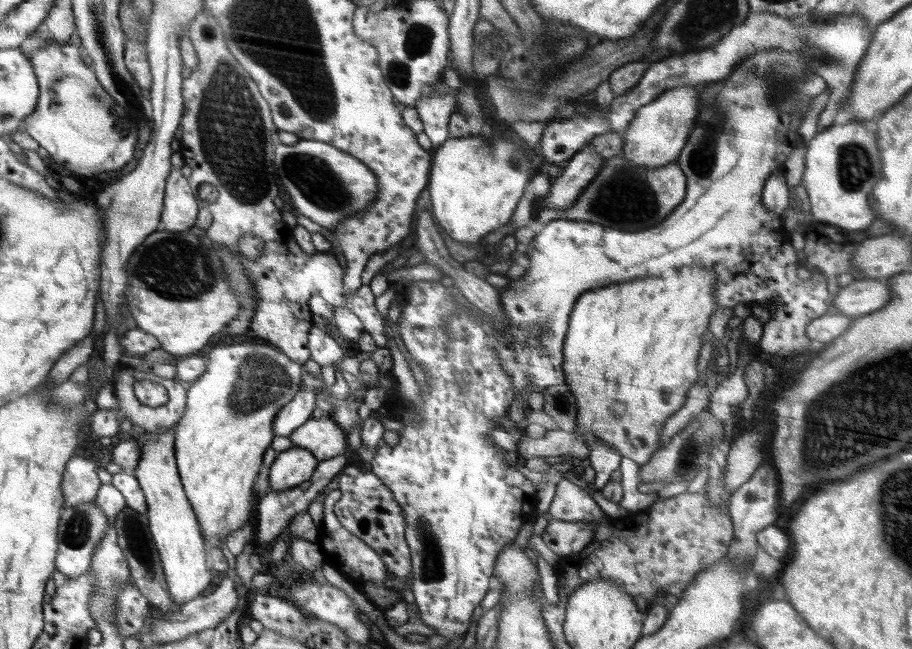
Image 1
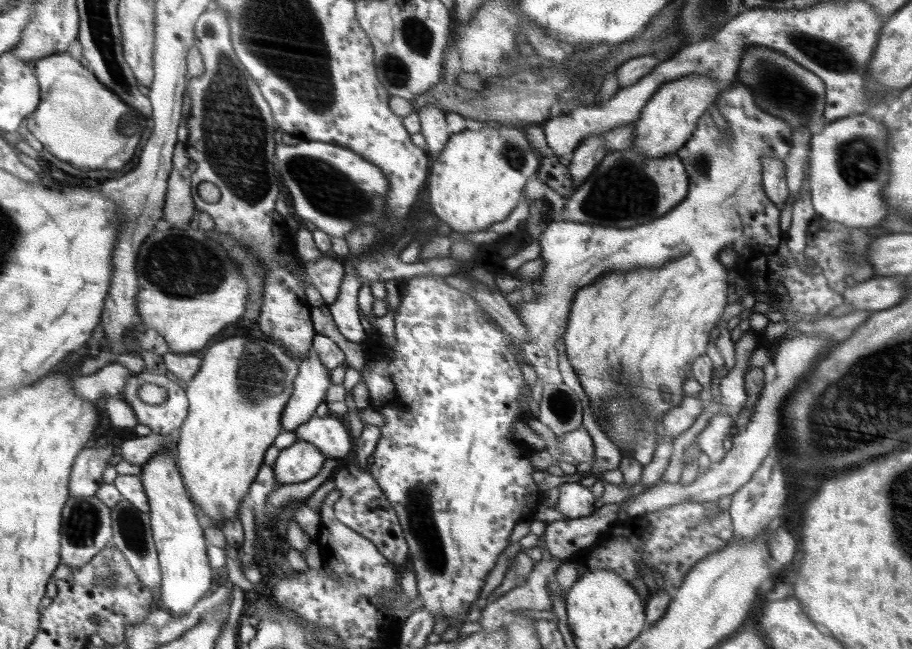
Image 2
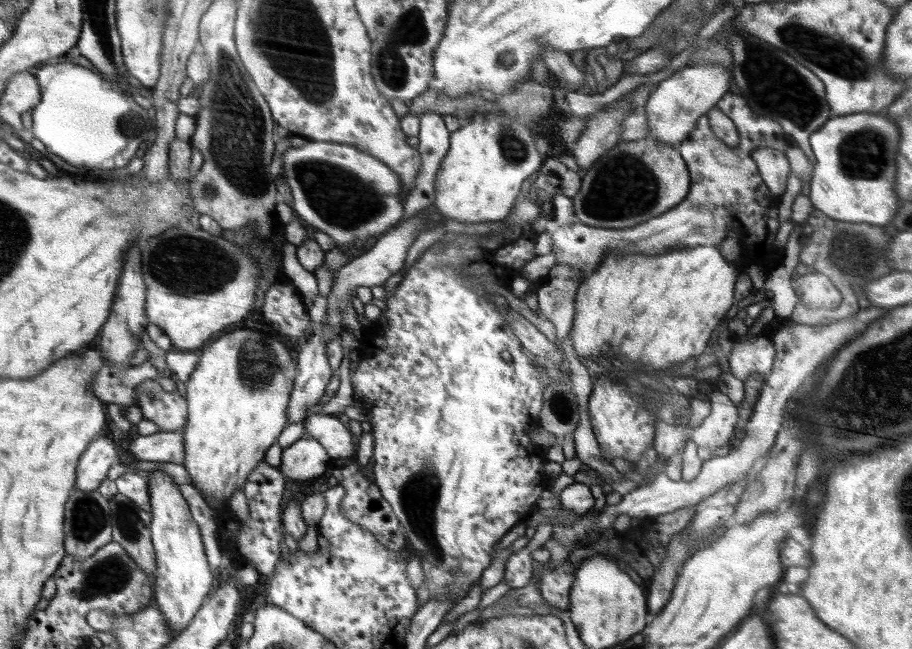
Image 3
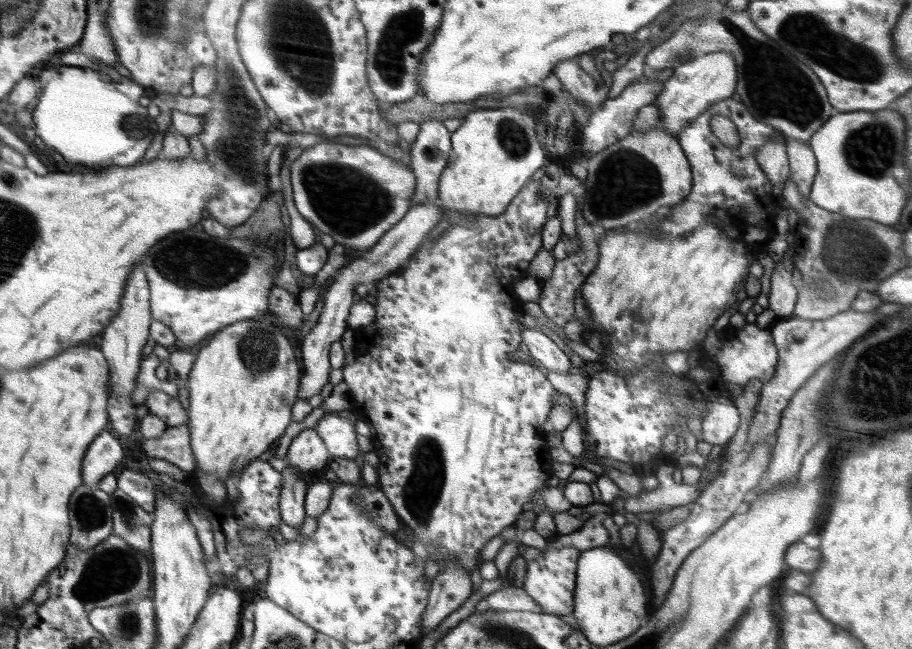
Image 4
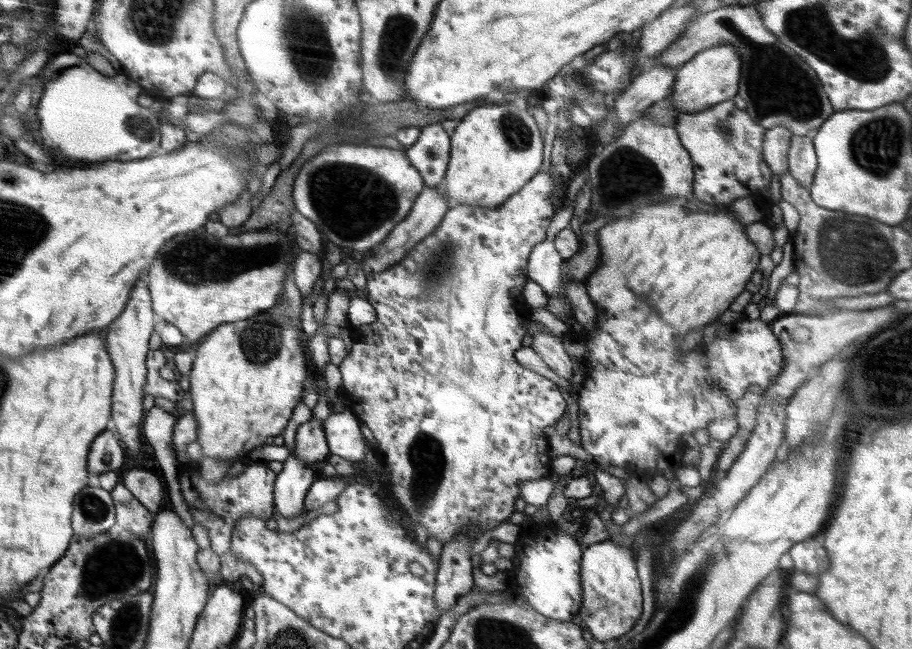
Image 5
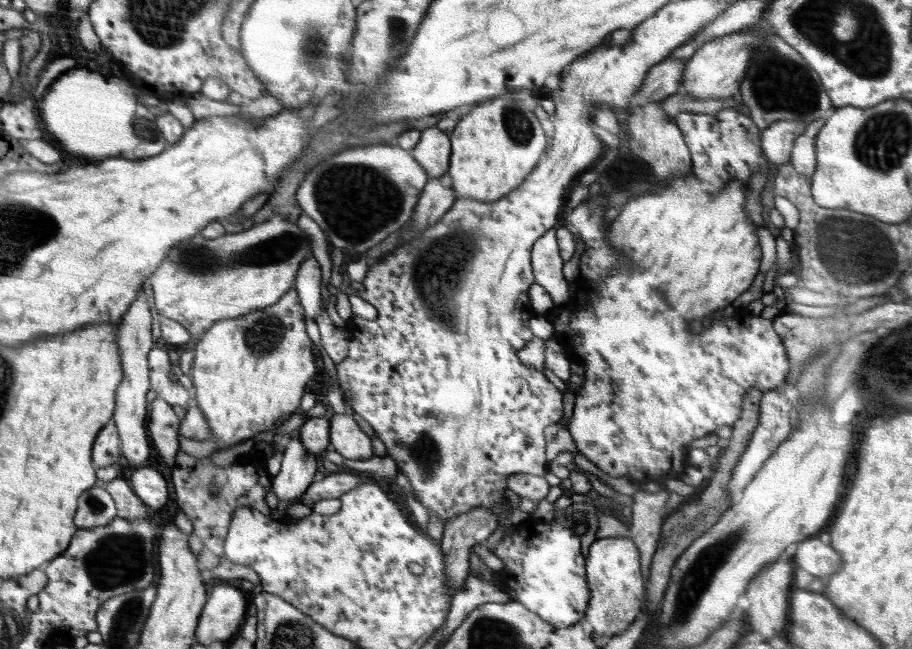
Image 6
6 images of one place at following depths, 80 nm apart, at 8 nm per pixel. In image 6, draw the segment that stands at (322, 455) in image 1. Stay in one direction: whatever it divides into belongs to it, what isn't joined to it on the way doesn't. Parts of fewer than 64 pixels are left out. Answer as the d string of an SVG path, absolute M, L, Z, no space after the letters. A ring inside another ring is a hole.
M333 416L330 442L344 459L363 461L372 458L372 440L358 428L353 416Z

